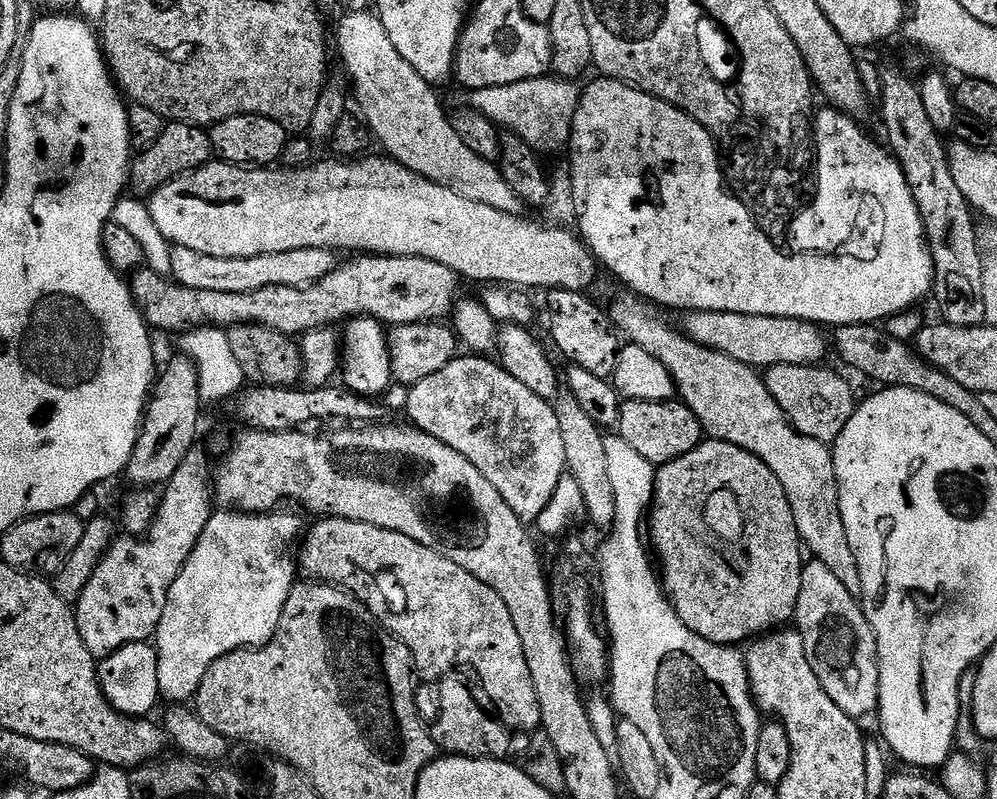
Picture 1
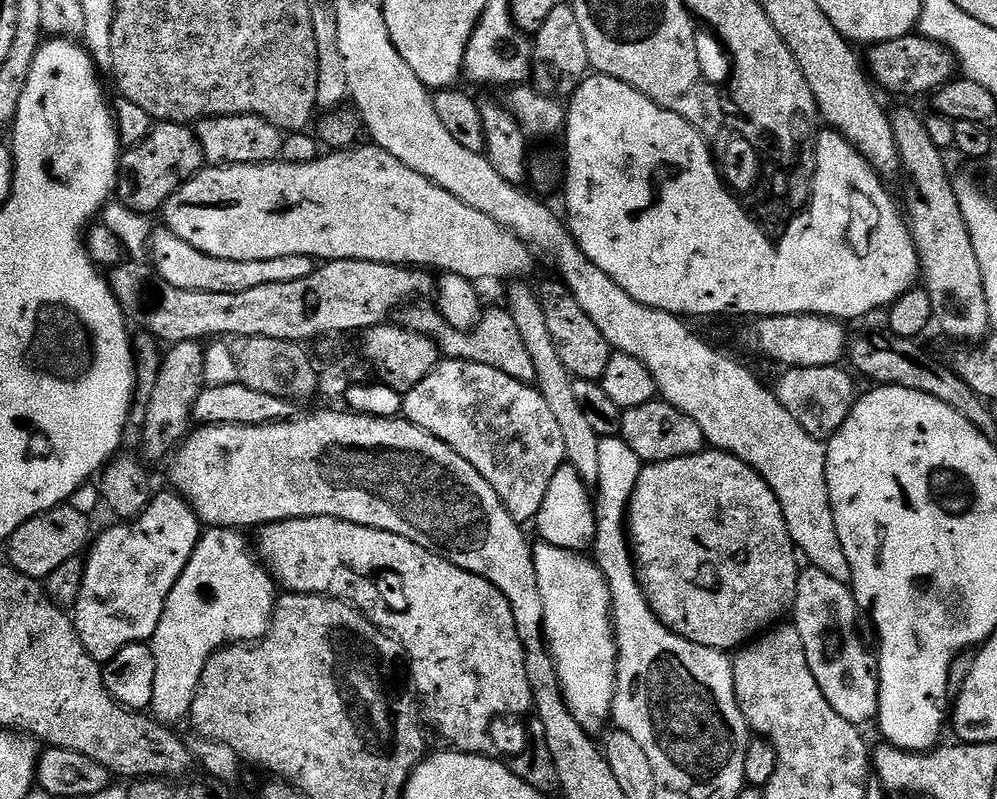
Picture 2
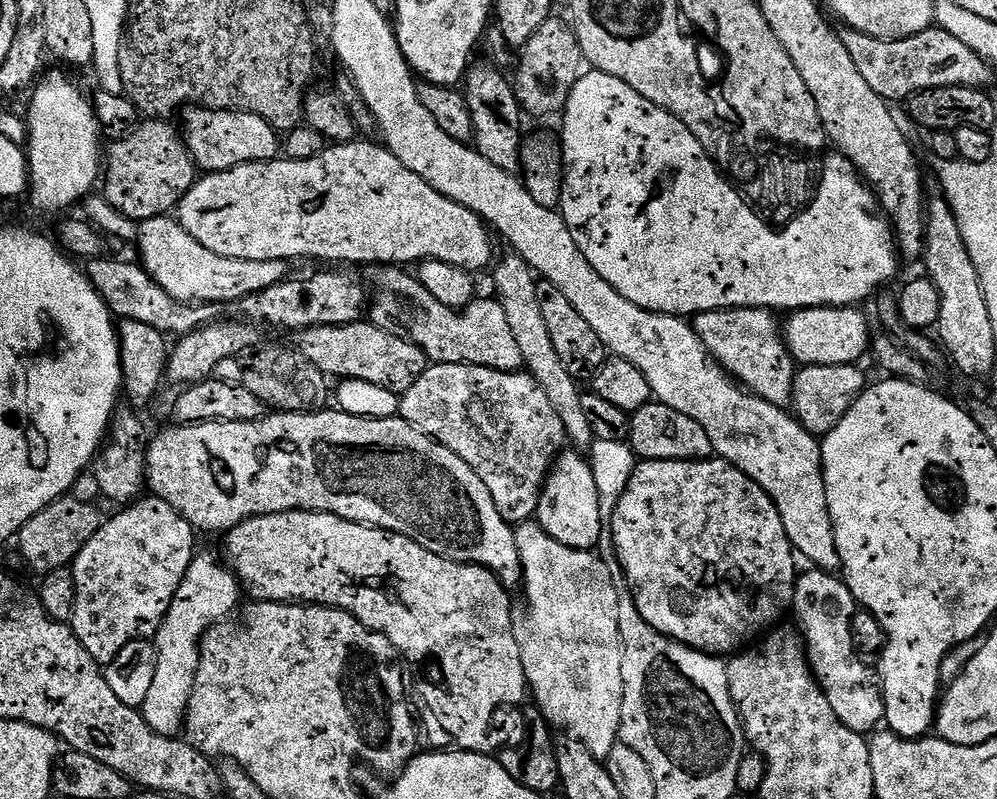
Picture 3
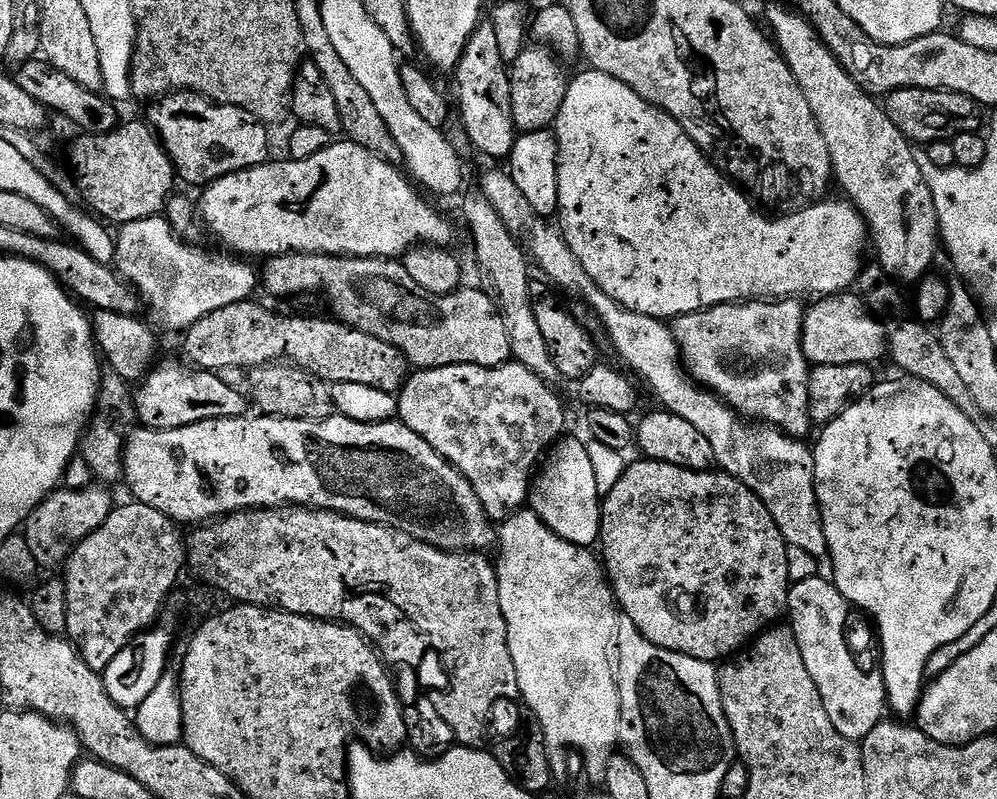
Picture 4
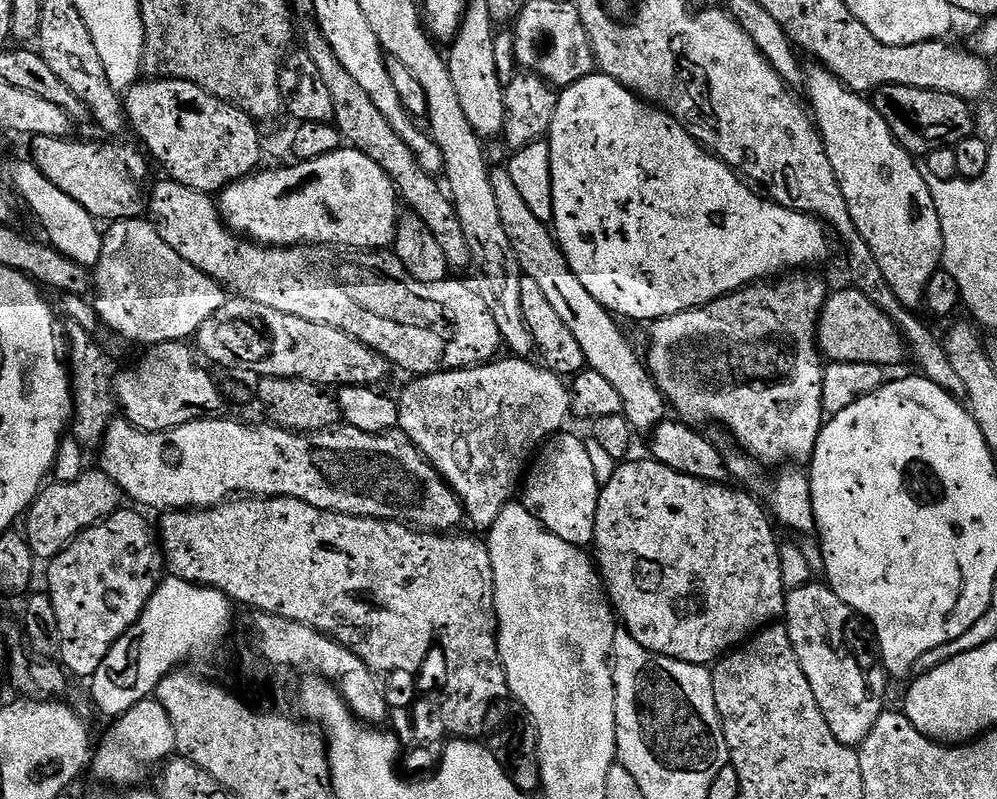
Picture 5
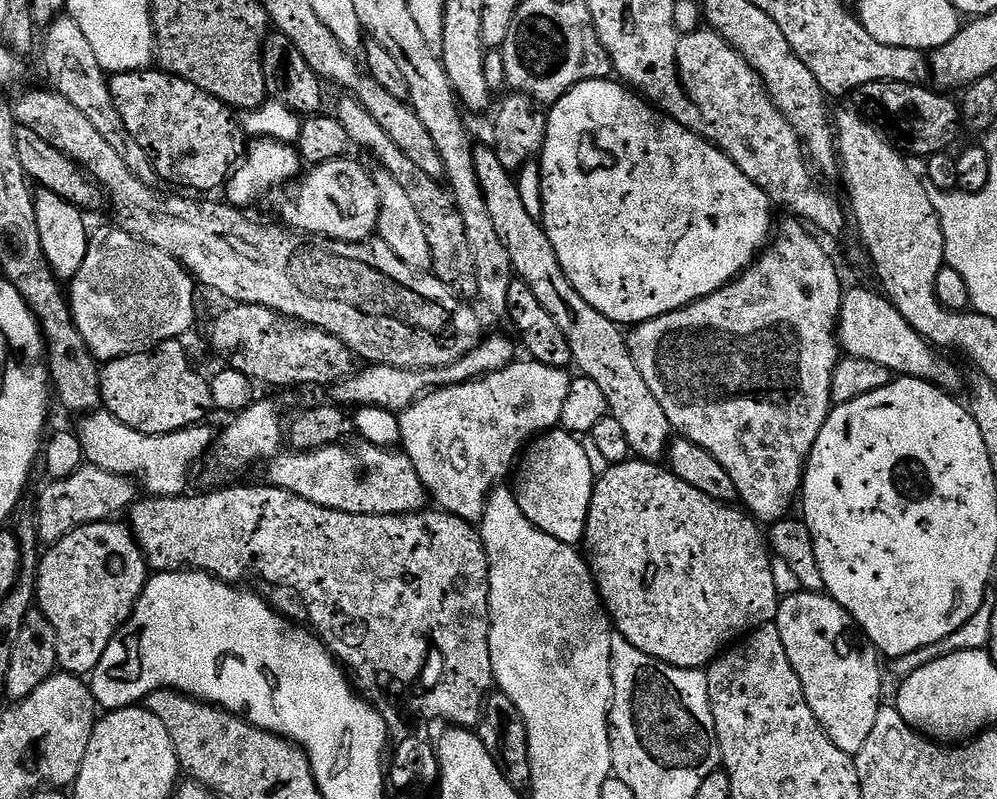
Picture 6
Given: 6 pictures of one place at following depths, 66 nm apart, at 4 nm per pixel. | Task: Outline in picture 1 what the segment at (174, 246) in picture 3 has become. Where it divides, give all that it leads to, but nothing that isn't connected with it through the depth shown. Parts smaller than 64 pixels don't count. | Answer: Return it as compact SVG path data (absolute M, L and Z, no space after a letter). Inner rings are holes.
M176 246L172 250L172 276L184 288L222 290L222 294L246 294L266 286L305 288L320 283L326 274L336 269L338 260L332 256L335 255L327 248L311 248L262 254L254 258L214 258L210 254L198 254L198 250Z

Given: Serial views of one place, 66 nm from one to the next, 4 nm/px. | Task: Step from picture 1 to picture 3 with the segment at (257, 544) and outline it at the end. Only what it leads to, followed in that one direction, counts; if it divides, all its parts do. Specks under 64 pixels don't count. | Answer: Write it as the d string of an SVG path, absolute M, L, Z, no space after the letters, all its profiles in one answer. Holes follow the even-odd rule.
M203 554L193 556L186 578L182 586L178 586L178 594L174 594L174 602L154 637L156 646L154 682L150 682L150 690L146 690L142 711L150 730L163 736L179 737L184 728L193 680L200 661L200 641L214 625L229 619L235 613L232 611L236 607L237 609L241 607L240 581L232 573L231 568L217 560Z

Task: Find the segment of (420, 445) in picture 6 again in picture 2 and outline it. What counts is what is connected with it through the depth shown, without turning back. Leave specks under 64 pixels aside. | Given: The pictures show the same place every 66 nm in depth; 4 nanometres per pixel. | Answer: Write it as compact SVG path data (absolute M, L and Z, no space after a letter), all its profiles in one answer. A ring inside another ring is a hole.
M444 358L403 397L403 419L462 454L494 486L494 494L502 498L517 524L535 521L550 478L566 462L562 430L539 387L510 378L510 374L502 374L497 368Z

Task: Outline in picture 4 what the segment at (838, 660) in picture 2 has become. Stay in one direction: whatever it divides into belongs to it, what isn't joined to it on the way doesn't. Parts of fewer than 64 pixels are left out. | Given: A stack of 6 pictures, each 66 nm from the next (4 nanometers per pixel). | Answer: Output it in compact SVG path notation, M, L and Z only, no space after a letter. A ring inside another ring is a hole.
M808 576L797 584L795 581L788 589L787 615L792 616L790 627L798 638L802 662L806 662L806 670L810 670L814 686L818 686L818 694L822 694L822 706L826 706L826 714L830 714L830 722L834 722L834 730L838 730L838 734L848 740L862 742L870 730L885 719L888 691L884 689L883 675L867 676L860 669L844 633L848 628L848 612L848 599L836 589L831 579Z

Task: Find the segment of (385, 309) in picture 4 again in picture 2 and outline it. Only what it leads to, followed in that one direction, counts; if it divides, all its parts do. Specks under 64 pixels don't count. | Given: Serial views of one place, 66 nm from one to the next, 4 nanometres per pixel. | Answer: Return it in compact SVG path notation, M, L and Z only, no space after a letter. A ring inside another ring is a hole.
M413 302L401 308L398 313L399 327L408 328L411 332L417 332L423 336L429 336L431 340L436 341L441 353L449 360L469 360L475 364L497 368L502 370L502 374L510 374L510 378L521 380L524 384L532 384L535 381L536 370L534 361L530 358L530 350L526 350L526 342L522 342L522 333L518 330L518 325L515 324L514 318L509 314L507 307L500 306L500 308L494 309L493 312L492 309L485 311L484 317L482 317L478 327L473 332L456 330L454 326L450 326L444 321L444 315L435 307L424 307L428 306L421 306L419 303Z

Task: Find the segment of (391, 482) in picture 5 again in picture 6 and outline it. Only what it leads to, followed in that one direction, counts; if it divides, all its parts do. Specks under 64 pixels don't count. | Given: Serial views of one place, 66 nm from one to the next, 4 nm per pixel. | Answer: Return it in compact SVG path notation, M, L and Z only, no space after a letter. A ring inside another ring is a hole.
M97 410L91 414L84 414L79 417L80 428L75 429L77 438L80 439L81 448L84 451L84 460L89 465L98 470L110 470L110 474L118 474L119 476L131 476L133 478L141 478L144 476L144 484L142 480L142 488L144 488L149 497L154 496L182 496L189 491L188 479L192 476L192 467L203 458L209 455L210 449L214 444L214 432L208 429L208 426L193 426L186 428L182 432L164 433L161 436L147 436L139 433L138 430L131 429L130 426L124 425L114 416L114 414ZM364 442L361 448L356 448L353 452L348 448L340 447L344 446L335 443L329 444L327 448L281 451L280 455L267 461L267 483L273 484L275 488L290 490L323 508L359 516L406 516L421 511L427 505L424 503L429 502L430 493L424 487L422 478L418 476L414 462L403 450L379 448L370 442Z

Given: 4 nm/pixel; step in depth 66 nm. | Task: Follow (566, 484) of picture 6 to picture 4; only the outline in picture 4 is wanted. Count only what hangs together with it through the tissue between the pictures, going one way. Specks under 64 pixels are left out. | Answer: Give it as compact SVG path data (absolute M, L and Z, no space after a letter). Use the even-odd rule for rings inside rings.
M561 438L552 445L542 467L535 473L530 508L549 530L558 534L558 538L577 544L579 548L591 549L600 538L602 497L587 443L583 439L568 439Z

